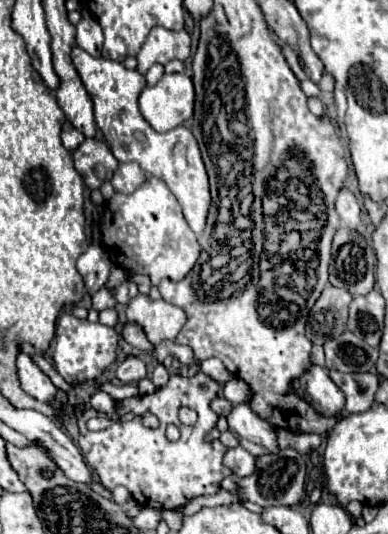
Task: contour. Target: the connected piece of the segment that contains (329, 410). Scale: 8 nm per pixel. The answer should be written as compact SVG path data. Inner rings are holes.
M311 365L301 377L297 377L293 381L293 393L325 417L335 417L345 407L343 391L329 379L323 367Z

